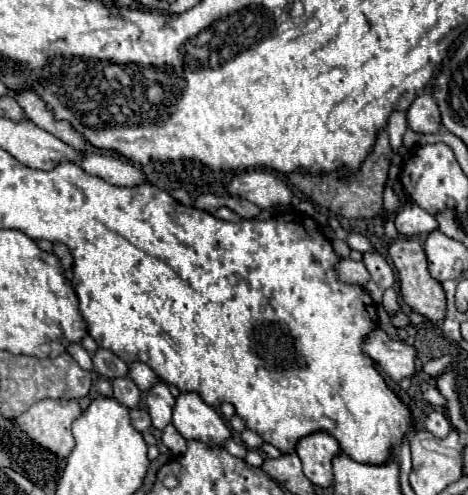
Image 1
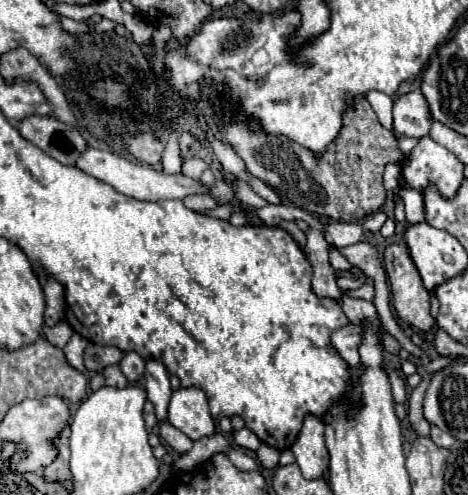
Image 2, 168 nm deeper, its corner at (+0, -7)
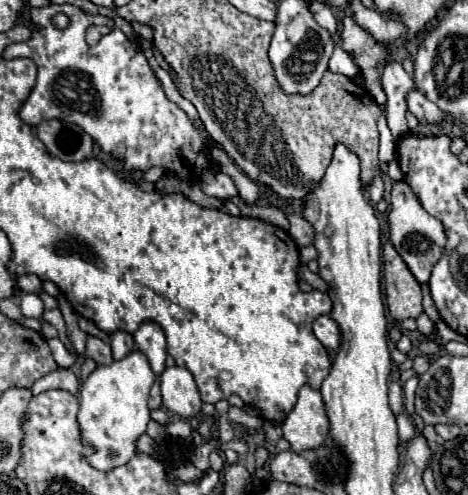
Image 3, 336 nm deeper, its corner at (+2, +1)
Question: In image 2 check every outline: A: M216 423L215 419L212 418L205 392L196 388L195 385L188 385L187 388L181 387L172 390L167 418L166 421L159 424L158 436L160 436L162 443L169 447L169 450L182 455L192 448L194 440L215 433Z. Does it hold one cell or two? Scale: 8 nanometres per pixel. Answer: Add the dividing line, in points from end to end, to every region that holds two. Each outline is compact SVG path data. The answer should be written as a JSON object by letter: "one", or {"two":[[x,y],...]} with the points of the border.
{"A":{"two":[[166,421],[180,429],[193,441]]}}

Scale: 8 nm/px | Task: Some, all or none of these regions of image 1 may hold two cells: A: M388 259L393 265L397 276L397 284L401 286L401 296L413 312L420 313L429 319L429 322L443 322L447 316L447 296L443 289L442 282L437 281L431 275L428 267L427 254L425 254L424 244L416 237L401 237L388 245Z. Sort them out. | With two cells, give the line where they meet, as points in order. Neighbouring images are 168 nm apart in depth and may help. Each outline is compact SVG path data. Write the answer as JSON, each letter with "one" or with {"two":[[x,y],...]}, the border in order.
{"A":"one"}

